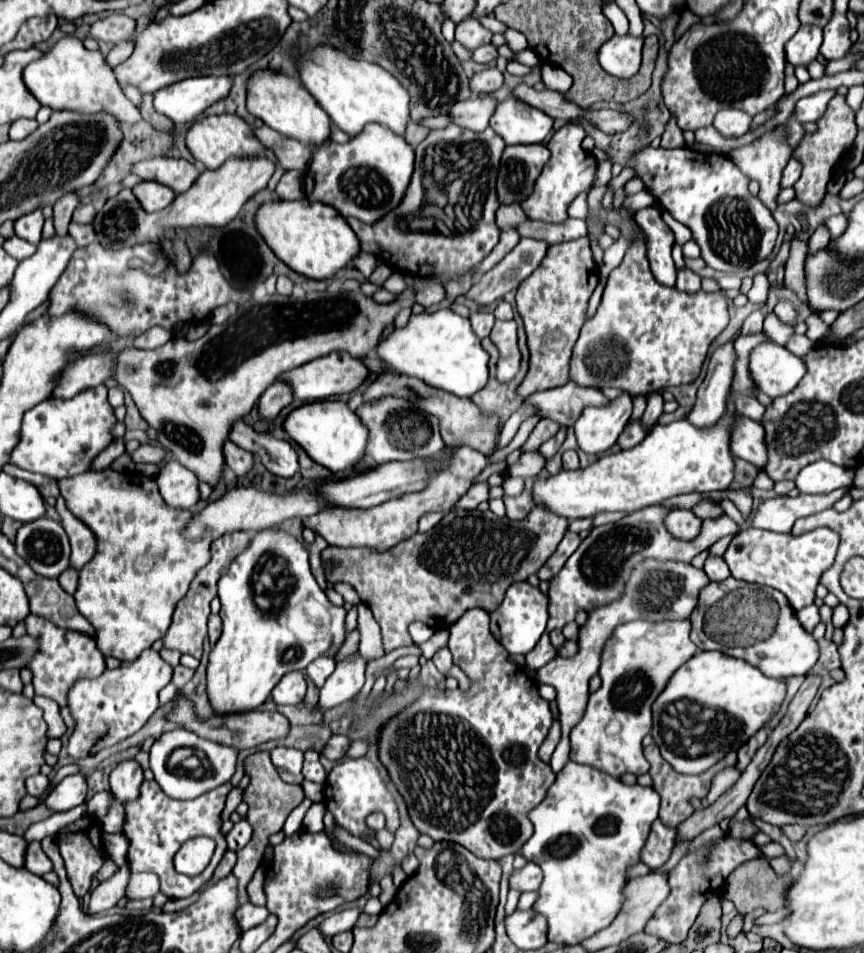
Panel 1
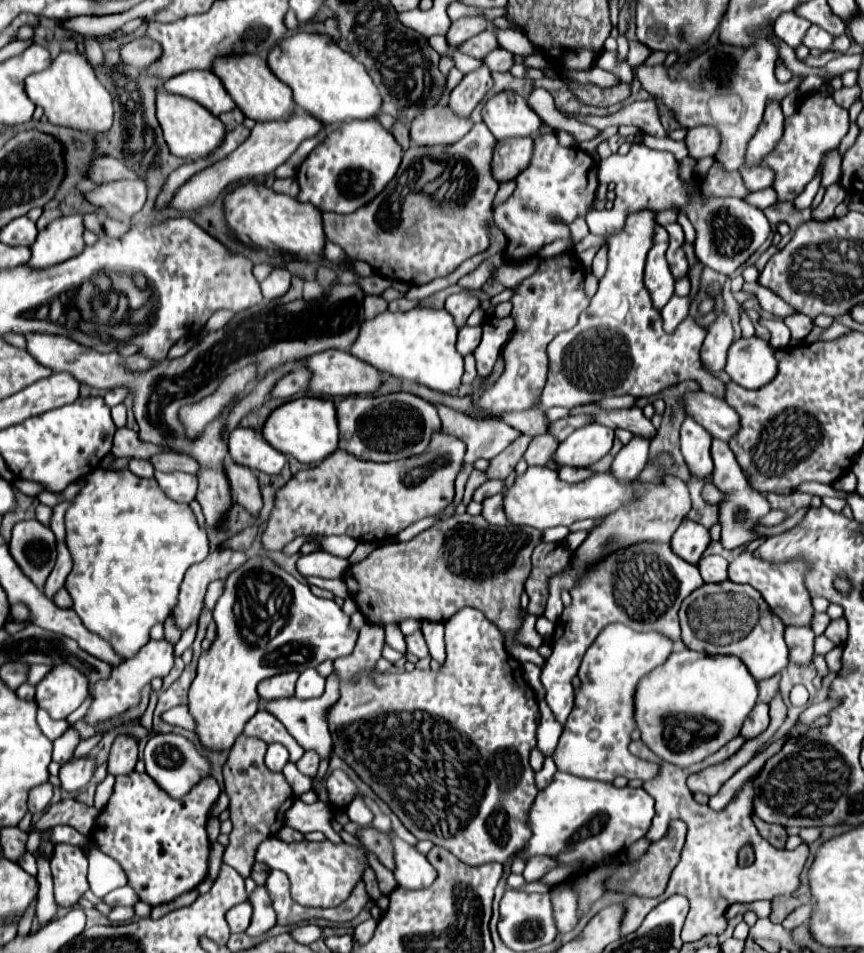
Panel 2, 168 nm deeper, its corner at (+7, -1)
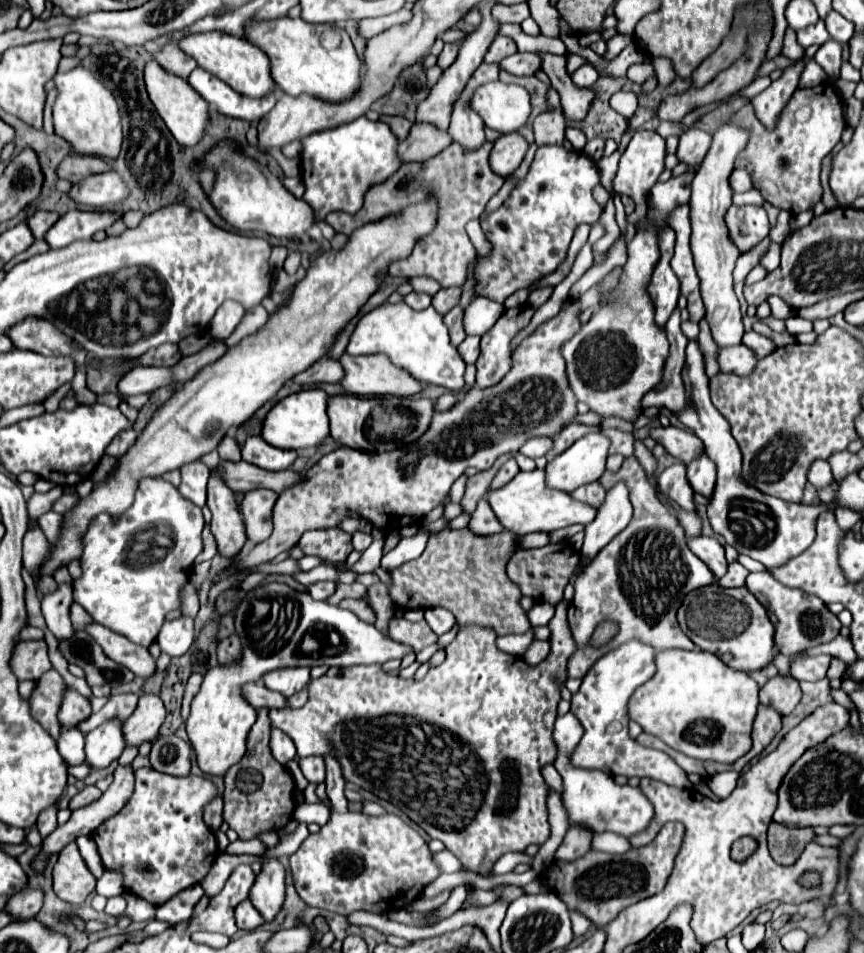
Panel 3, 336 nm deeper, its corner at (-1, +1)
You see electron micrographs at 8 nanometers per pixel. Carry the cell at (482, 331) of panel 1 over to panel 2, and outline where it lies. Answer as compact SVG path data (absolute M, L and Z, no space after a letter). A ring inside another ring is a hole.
M463 326L457 336L457 352L461 356L471 354L481 340L481 326Z

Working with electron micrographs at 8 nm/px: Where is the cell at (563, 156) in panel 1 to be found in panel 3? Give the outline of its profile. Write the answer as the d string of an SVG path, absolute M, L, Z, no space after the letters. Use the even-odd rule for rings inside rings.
M551 144L539 146L525 180L519 182L515 186L515 190L511 190L509 198L503 202L503 206L499 210L489 214L481 222L485 236L493 244L493 252L489 258L477 258L477 266L475 266L477 294L487 296L495 302L503 302L515 290L529 288L541 276L553 272L565 260L567 248L571 244L577 224L583 224L583 222L591 224L601 218L603 206L593 196L593 188L599 184L601 184L599 168L585 152L565 150L563 146L551 146Z

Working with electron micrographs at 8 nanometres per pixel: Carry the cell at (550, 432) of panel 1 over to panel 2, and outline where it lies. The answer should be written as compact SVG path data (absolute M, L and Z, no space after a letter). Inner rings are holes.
M525 434L519 436L503 454L495 456L493 460L489 460L489 468L485 470L485 476L489 480L491 478L507 478L513 472L515 464L523 458L529 442L531 442L531 436L525 436Z

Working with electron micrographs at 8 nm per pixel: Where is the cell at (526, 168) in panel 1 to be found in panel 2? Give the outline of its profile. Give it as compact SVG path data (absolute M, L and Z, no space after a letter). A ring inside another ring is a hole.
M511 138L499 140L493 152L493 178L497 182L507 182L517 178L531 160L533 154L533 140L531 138Z

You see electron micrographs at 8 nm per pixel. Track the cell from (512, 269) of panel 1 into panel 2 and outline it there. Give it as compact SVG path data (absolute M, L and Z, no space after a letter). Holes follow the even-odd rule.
M459 292L459 294L451 294L445 300L445 310L453 316L455 326L463 328L465 320L469 318L469 314L479 306L477 298L469 298L469 292Z

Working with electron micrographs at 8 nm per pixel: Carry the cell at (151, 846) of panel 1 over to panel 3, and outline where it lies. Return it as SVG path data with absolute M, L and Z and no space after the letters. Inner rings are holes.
M151 768L135 770L135 792L127 800L127 804L91 834L99 848L103 866L109 870L121 870L125 874L125 890L145 898L155 906L161 906L177 892L199 884L207 876L211 864L219 854L215 834L203 822L203 808L215 796L217 786L203 776L175 778L169 774L159 774L157 770Z

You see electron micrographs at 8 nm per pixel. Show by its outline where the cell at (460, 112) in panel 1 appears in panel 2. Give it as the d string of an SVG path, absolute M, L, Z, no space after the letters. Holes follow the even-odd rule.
M437 104L435 108L427 108L427 112L421 112L421 116L411 120L411 142L419 146L447 146L463 138L471 126L471 120L457 118L447 106Z

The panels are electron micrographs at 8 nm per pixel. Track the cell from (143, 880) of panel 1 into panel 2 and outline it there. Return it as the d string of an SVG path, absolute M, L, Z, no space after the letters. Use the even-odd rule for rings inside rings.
M123 886L123 888L117 888L117 890L109 892L103 898L103 902L111 908L115 908L115 906L133 906L135 902L139 902L139 896L133 892L131 886Z

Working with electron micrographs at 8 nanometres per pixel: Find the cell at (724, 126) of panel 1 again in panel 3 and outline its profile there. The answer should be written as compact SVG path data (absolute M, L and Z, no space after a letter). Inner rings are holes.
M699 128L685 130L679 138L679 148L677 148L679 160L685 164L699 166L707 154L707 150L711 148L711 140L713 140L713 136Z

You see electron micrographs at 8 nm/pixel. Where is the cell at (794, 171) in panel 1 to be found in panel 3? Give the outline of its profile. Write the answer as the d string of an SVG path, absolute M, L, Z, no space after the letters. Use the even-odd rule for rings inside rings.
M733 170L731 174L731 188L733 192L747 192L753 188L753 180L751 180L751 174L747 170Z

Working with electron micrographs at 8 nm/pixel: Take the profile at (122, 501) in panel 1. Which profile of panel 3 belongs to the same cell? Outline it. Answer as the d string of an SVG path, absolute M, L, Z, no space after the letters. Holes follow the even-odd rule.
M141 478L135 502L117 520L107 512L91 520L83 536L83 556L81 556L81 578L73 580L73 600L79 602L89 616L107 626L109 630L123 634L131 642L149 648L157 638L167 612L181 608L181 590L189 580L189 568L195 558L203 552L203 532L205 518L199 506L177 494L177 488L161 478Z

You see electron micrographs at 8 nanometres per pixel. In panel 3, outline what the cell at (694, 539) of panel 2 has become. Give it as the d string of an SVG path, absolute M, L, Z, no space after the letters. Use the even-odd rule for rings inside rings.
M695 536L695 538L687 538L687 546L691 548L691 552L701 558L715 574L715 578L721 578L727 572L727 560L725 560L725 550L723 546L709 536Z

